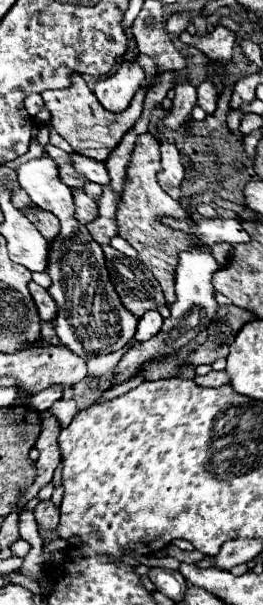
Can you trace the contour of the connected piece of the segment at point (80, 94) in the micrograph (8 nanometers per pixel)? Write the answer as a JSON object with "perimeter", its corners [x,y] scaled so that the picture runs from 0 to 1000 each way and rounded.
{"perimeter":[[[536,91],[529,101],[536,101],[536,111],[551,114],[559,131],[544,134],[536,147],[513,154],[498,174],[460,187],[414,187],[407,180],[392,180],[392,174],[369,167],[361,154],[331,144],[323,131],[300,121],[270,121],[270,127],[262,127],[270,144],[156,154],[156,160],[171,167],[171,177],[194,187],[194,210],[270,236],[285,253],[308,253],[308,256],[369,263],[369,266],[399,266],[414,260],[414,253],[445,243],[460,226],[513,207],[513,200],[529,197],[536,180],[544,180],[544,160],[551,160],[544,144],[559,140],[567,127],[582,127],[582,121],[589,121],[589,101],[582,98],[559,98],[551,91]]]}

